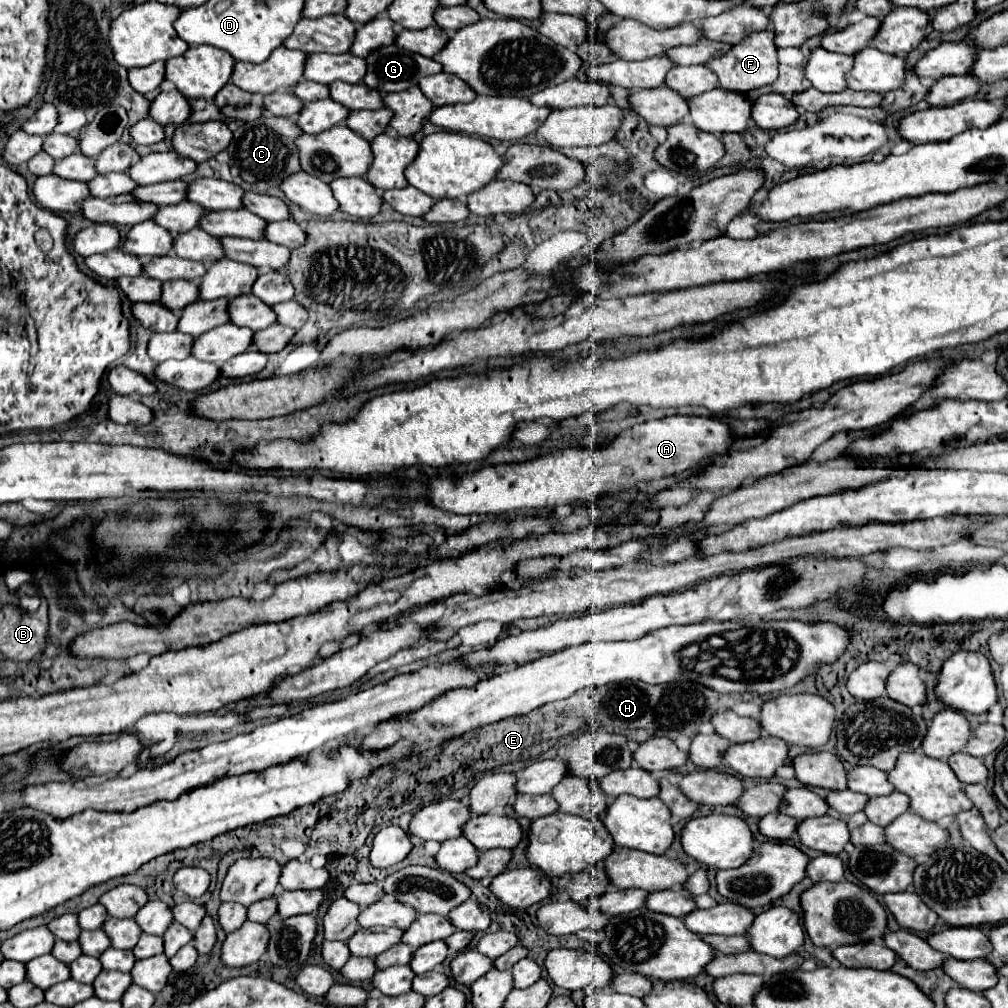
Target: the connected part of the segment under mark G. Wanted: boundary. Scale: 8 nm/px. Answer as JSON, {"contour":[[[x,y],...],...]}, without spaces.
{"contour":[[[389,45],[389,47],[381,47],[379,51],[373,51],[367,57],[367,75],[363,83],[371,89],[393,93],[393,91],[405,91],[407,87],[417,85],[419,77],[423,75],[435,75],[435,73],[417,73],[417,71],[441,73],[443,67],[439,67],[435,59]]]}

